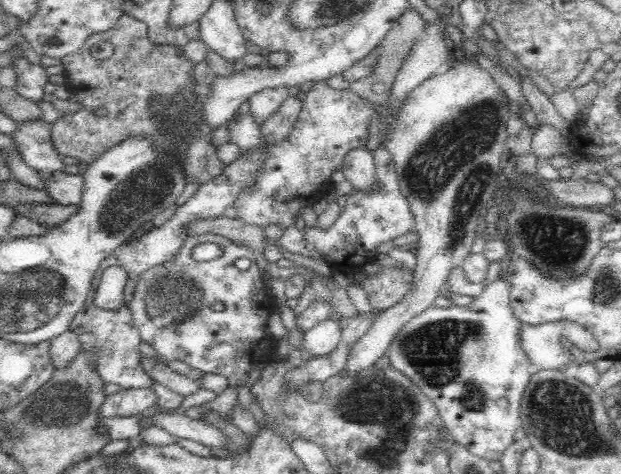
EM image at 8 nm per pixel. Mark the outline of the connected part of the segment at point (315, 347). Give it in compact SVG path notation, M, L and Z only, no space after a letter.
M324 319L310 327L303 333L303 345L306 354L309 355L328 355L334 351L341 338L341 323L332 319Z

